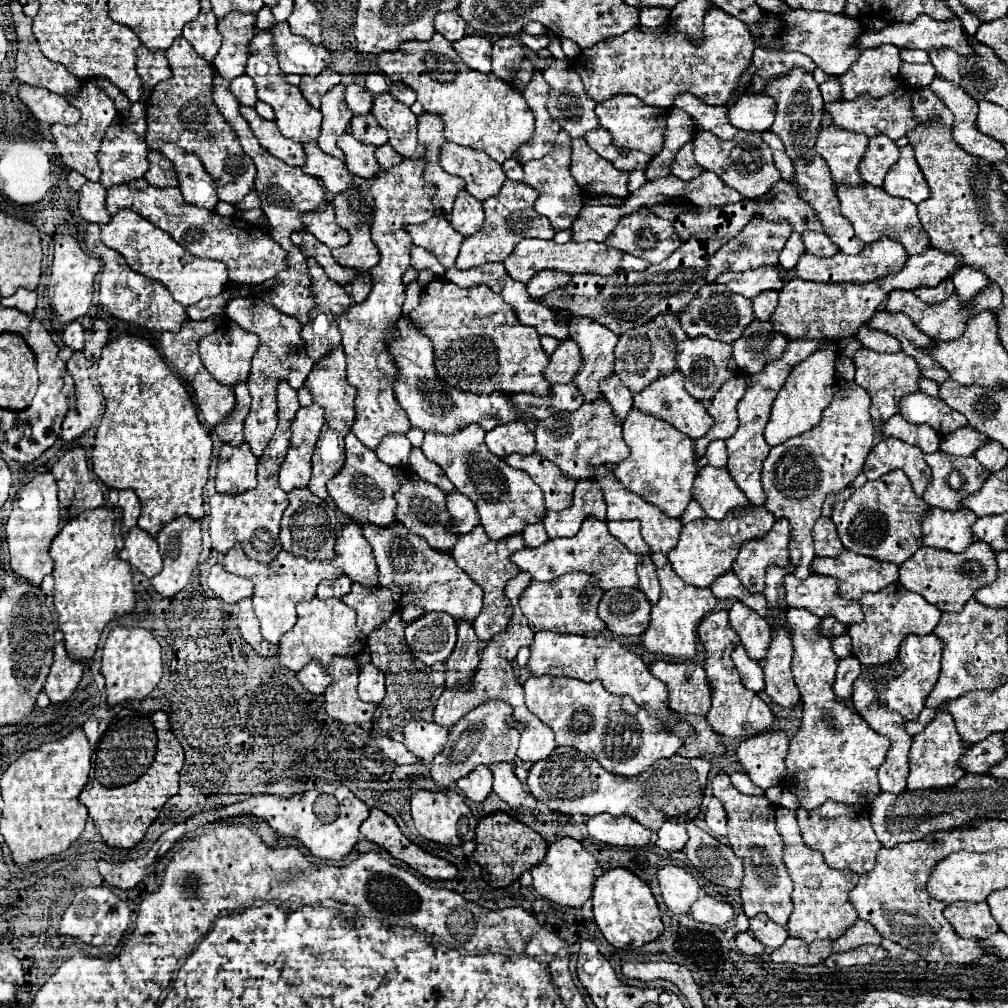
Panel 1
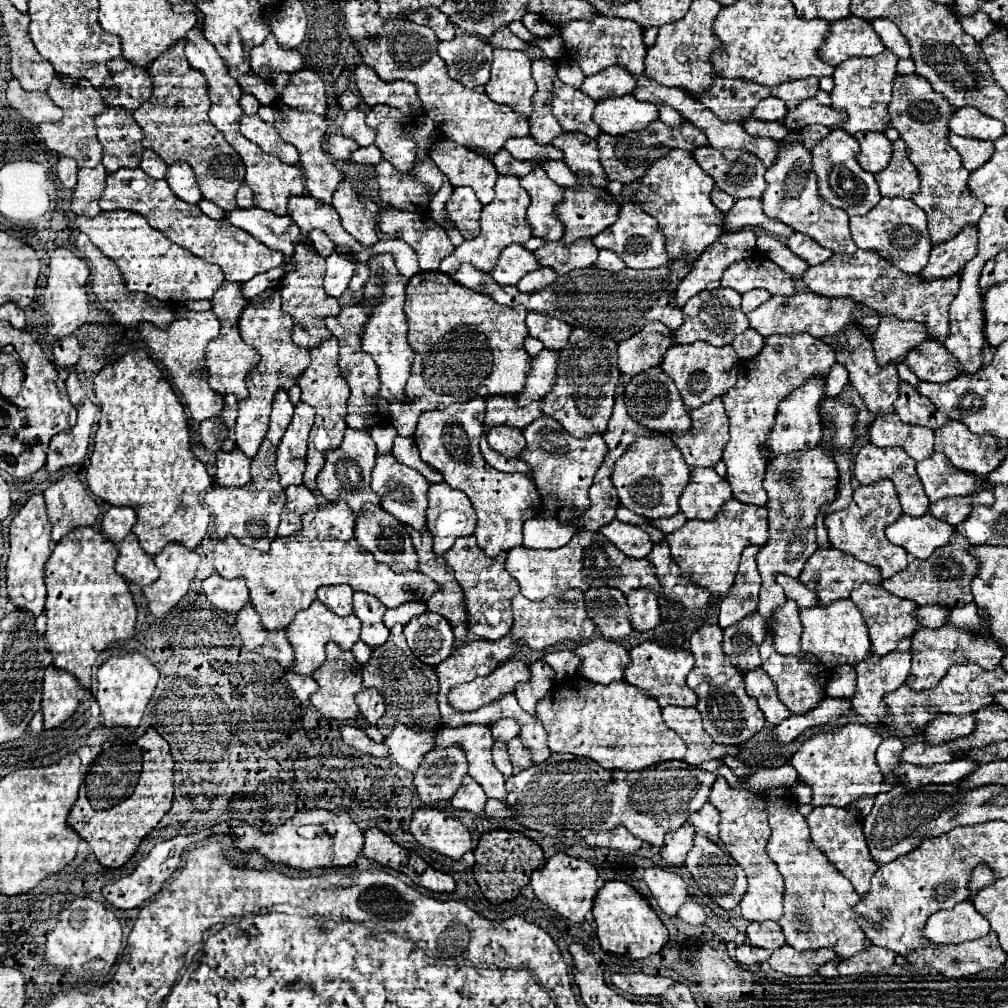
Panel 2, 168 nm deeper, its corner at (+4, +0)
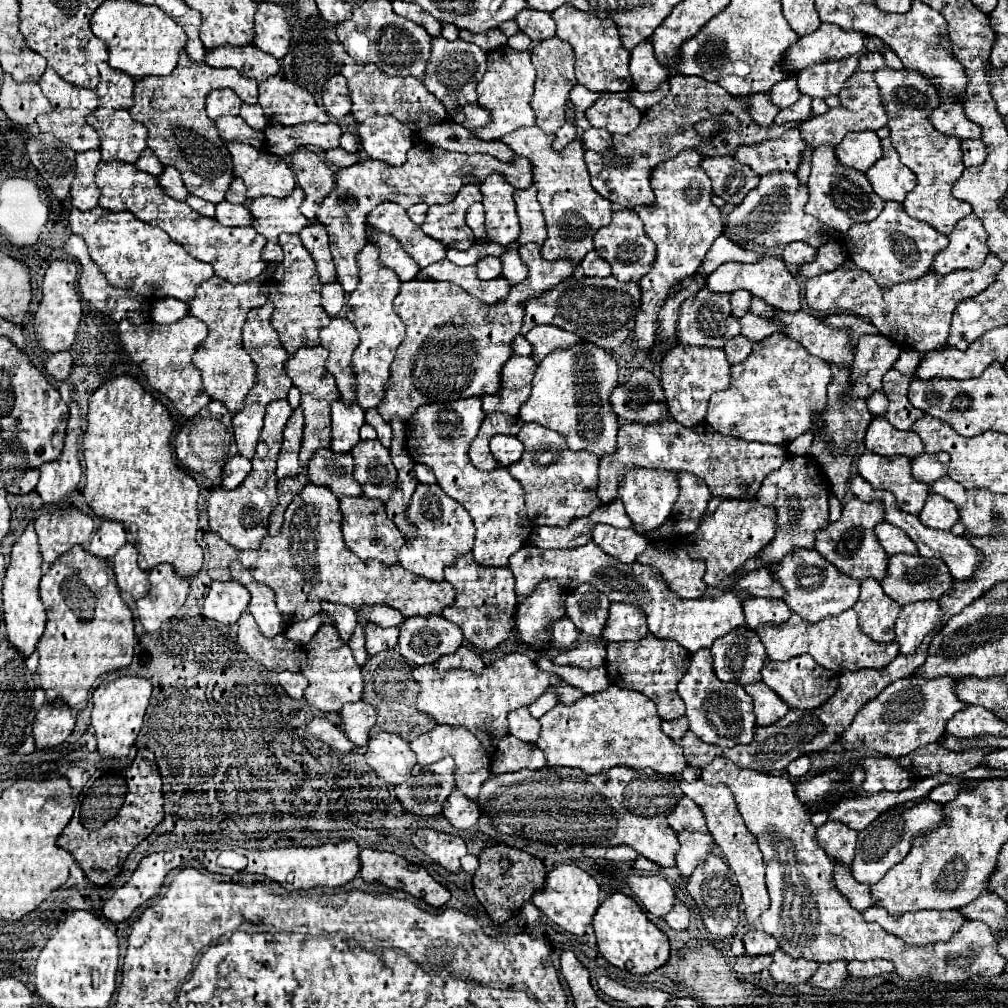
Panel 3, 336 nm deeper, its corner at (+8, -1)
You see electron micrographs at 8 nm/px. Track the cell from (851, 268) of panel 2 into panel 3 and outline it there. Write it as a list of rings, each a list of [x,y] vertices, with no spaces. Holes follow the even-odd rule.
[[[989,254],[983,266],[975,272],[949,272],[945,276],[931,272],[917,282],[905,282],[885,290],[879,288],[865,270],[857,268],[851,260],[847,260],[839,270],[825,272],[807,280],[805,298],[811,308],[821,312],[849,312],[867,318],[879,328],[883,336],[893,338],[895,344],[925,354],[945,346],[955,306],[965,298],[981,294],[989,284],[995,282],[995,276],[1001,268],[1003,262],[995,254]]]

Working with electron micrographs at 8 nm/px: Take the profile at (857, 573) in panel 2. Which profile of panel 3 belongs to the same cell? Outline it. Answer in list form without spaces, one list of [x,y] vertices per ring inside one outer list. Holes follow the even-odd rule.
[[[799,548],[791,554],[787,554],[779,564],[771,566],[771,574],[779,580],[779,584],[785,590],[783,600],[791,608],[793,614],[799,614],[807,624],[815,624],[827,616],[837,616],[849,608],[859,598],[859,580],[853,580],[845,576],[843,572],[837,572],[833,564],[829,564],[817,550],[805,550]]]

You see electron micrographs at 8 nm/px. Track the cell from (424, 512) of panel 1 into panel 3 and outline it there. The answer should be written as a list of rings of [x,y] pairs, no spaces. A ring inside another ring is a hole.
[[[359,440],[351,452],[353,478],[361,484],[363,494],[385,502],[397,480],[397,470],[391,462],[389,450],[379,440]]]

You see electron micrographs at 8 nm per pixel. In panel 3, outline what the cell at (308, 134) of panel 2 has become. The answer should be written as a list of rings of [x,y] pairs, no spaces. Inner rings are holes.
[[[299,148],[291,156],[291,170],[295,172],[297,184],[305,192],[305,202],[301,204],[301,212],[313,220],[321,200],[333,188],[333,170],[313,152],[307,148]]]

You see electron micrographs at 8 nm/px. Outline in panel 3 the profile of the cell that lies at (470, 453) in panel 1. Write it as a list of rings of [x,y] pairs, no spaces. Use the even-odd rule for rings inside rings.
[[[463,398],[445,404],[425,404],[417,408],[411,416],[407,430],[409,456],[415,462],[427,464],[437,476],[437,484],[457,500],[473,518],[477,536],[473,546],[473,560],[481,566],[503,568],[509,566],[509,556],[515,554],[531,534],[531,524],[525,510],[525,492],[517,480],[511,478],[507,468],[495,468],[491,472],[477,470],[469,456],[469,444],[477,436],[485,412],[481,408],[481,398]]]

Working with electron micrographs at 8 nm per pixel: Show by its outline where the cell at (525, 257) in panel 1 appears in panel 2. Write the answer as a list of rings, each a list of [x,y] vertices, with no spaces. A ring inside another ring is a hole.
[[[511,243],[509,247],[505,247],[505,251],[501,253],[501,259],[497,263],[497,267],[491,271],[491,277],[499,283],[499,285],[517,285],[519,279],[529,273],[539,269],[541,263],[535,257],[533,251],[525,249],[519,243]]]

